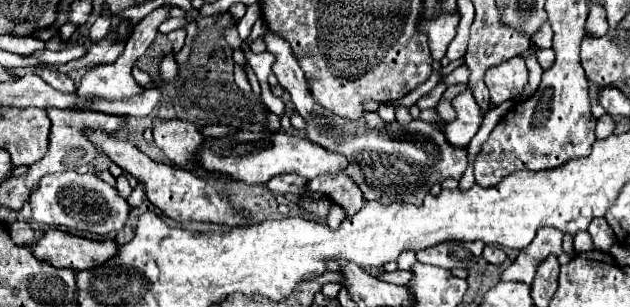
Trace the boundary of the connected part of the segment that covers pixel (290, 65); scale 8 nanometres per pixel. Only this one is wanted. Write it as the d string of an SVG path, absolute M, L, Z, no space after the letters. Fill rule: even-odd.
M266 31L264 35L268 51L276 57L272 67L278 83L290 93L296 113L304 117L304 137L312 139L312 143L320 143L320 147L328 147L328 151L336 151L348 159L348 177L360 187L366 201L378 203L420 203L424 195L430 193L434 183L442 183L444 179L460 179L468 165L466 149L448 147L444 135L430 123L422 119L412 119L408 125L400 123L384 123L378 113L364 113L360 121L352 123L352 119L344 119L340 115L332 115L320 107L310 91L308 83L302 75L302 69L296 65L298 61L292 57L290 45ZM406 135L420 135L420 143L406 139Z

